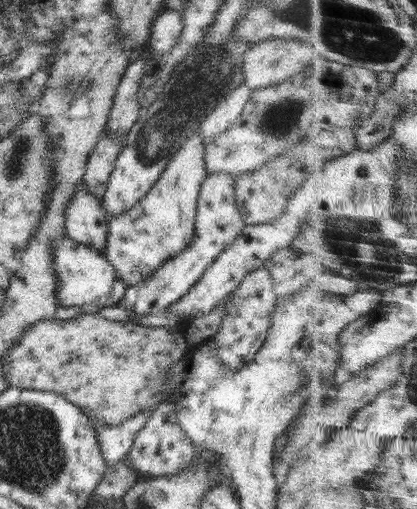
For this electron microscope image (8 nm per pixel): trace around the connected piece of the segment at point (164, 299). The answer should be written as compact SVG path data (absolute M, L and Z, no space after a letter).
M224 172L208 173L198 192L193 240L190 240L184 251L163 263L147 281L126 288L121 305L129 312L141 315L153 310L167 310L170 304L177 302L205 274L217 255L239 236L245 224L236 207L234 179Z

